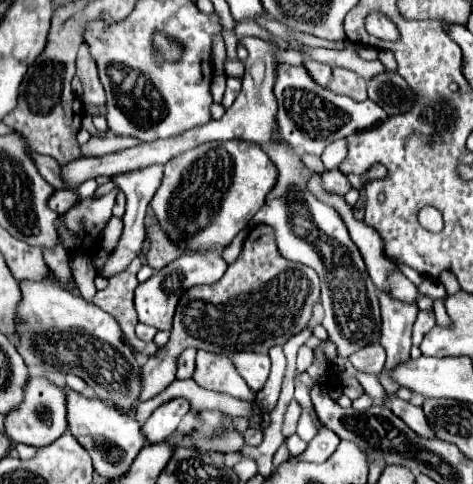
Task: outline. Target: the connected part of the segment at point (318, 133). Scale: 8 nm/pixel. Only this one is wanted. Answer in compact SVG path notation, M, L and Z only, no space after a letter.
M278 66L274 96L278 100L278 128L282 140L286 140L298 152L316 156L320 156L330 142L346 138L358 130L366 130L374 126L374 122L384 122L388 118L372 100L354 102L352 98L332 94L328 88L318 86L302 66Z

